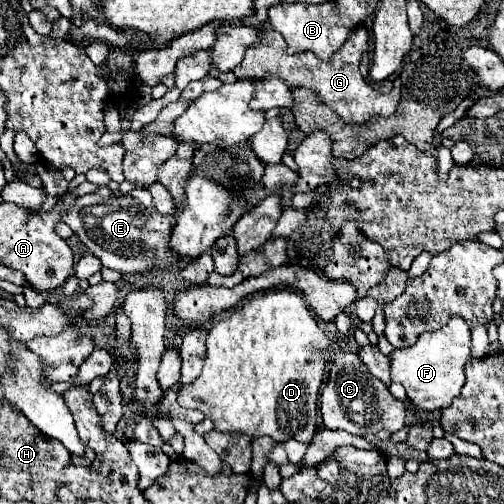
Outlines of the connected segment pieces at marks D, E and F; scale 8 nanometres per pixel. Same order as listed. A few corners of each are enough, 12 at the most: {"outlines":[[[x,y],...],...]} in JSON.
{"outlines":[[[292,289],[214,323],[178,403],[312,441],[332,339]],[[100,187],[64,221],[104,267],[182,269],[146,189]],[[452,315],[392,353],[416,407],[452,405],[466,383],[470,327]]]}

